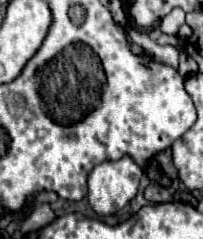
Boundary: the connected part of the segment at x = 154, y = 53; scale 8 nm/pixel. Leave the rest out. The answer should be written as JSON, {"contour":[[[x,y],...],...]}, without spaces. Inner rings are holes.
{"contour":[[[128,29],[132,41],[136,45],[140,45],[150,57],[154,57],[156,61],[160,63],[166,63],[166,65],[172,65],[172,67],[178,67],[178,57],[180,57],[180,49],[172,47],[172,45],[158,45],[156,41],[152,41],[146,33],[138,33],[134,29]]]}

